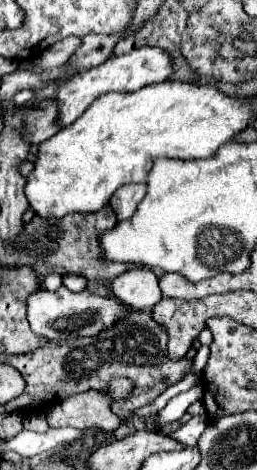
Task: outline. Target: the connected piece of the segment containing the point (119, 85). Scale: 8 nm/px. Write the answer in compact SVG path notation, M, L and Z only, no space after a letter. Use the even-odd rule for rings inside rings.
M142 46L142 48L134 48L130 54L124 56L112 56L110 60L106 60L104 64L78 74L74 78L70 78L60 92L56 94L56 100L60 104L60 122L62 126L72 124L80 114L84 114L88 110L88 106L100 98L102 94L108 92L134 92L142 86L148 84L156 84L156 82L164 82L170 78L170 74L174 74L174 62L170 62L170 56L166 54L166 50L158 50L156 46Z

